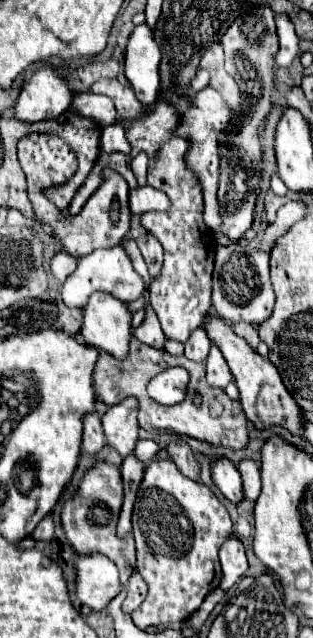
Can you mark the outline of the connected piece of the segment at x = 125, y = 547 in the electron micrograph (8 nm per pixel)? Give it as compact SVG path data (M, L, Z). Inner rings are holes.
M105 461L97 463L95 467L87 469L77 493L69 501L65 501L63 513L61 513L61 523L63 523L65 535L75 551L79 551L79 553L99 551L99 553L107 555L119 567L121 585L127 585L129 577L137 569L137 557L135 557L133 537L127 535L125 539L119 539L115 535L121 501L123 501L123 485L121 485L119 467L113 463L105 463Z

